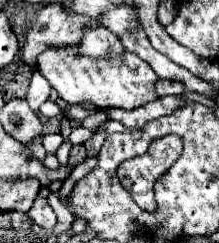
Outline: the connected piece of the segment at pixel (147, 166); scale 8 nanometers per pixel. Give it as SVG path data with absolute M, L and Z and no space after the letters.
M168 135L152 141L148 153L128 159L120 165L118 177L122 185L130 191L132 199L140 205L140 209L156 211L152 187L180 155L182 155L182 139L176 135Z

